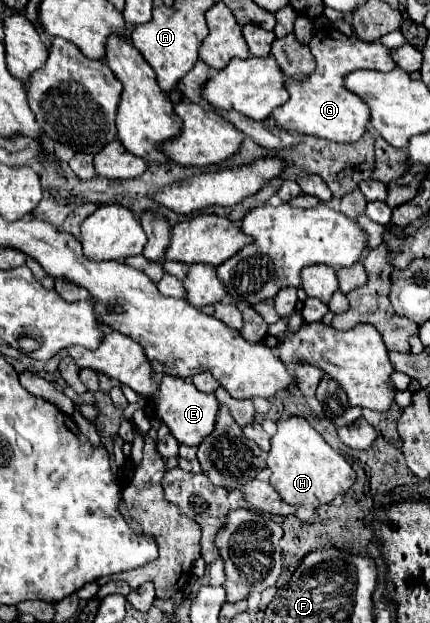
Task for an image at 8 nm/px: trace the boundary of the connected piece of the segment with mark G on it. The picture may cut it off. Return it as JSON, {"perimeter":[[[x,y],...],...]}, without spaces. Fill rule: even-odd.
{"perimeter":[[[319,30],[309,42],[309,48],[315,56],[317,68],[309,76],[301,80],[285,80],[285,88],[289,92],[287,104],[273,110],[273,120],[279,128],[287,132],[299,132],[309,134],[333,142],[355,142],[365,132],[365,124],[369,122],[369,106],[353,96],[343,86],[343,76],[357,68],[373,68],[381,72],[391,72],[397,64],[391,58],[391,48],[383,46],[381,42],[363,42],[357,36],[345,36],[339,30]],[[365,52],[365,54],[359,54]],[[359,56],[363,58],[363,64]]]}

